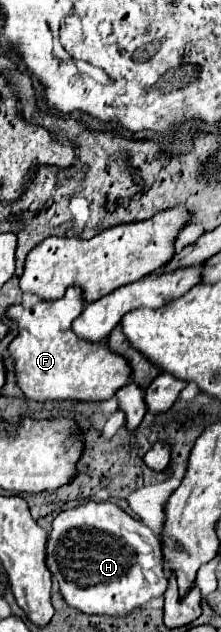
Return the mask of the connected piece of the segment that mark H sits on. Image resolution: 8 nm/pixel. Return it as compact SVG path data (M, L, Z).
M87 501L75 509L61 511L53 519L53 529L47 539L47 567L59 583L59 593L67 605L89 615L129 615L143 603L159 597L167 589L167 575L163 569L163 553L159 537L139 519L127 515L117 505L105 501Z

